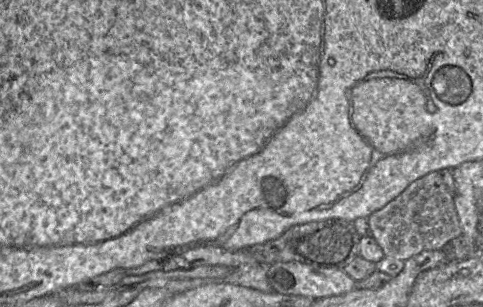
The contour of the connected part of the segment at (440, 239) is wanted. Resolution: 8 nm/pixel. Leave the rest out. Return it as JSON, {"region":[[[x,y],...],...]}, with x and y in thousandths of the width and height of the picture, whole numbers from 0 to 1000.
{"region":[[[896,557],[853,593],[828,635],[762,707],[768,769],[791,808],[797,837],[834,850],[880,818],[911,814],[932,782],[959,762],[942,678],[938,632],[917,593],[913,564]]]}

